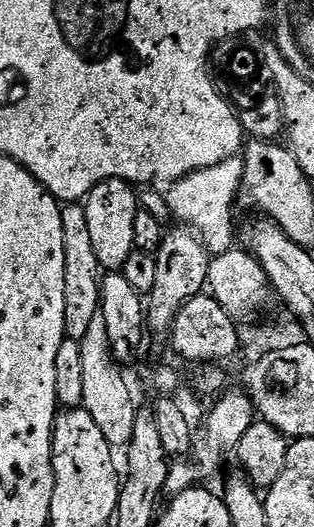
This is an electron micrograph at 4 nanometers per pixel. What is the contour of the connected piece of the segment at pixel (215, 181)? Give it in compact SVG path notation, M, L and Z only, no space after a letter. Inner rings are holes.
M240 155L215 164L212 168L199 169L168 187L166 197L172 217L194 230L210 255L227 253L235 244L236 227L233 228L233 206L241 189L244 162Z

